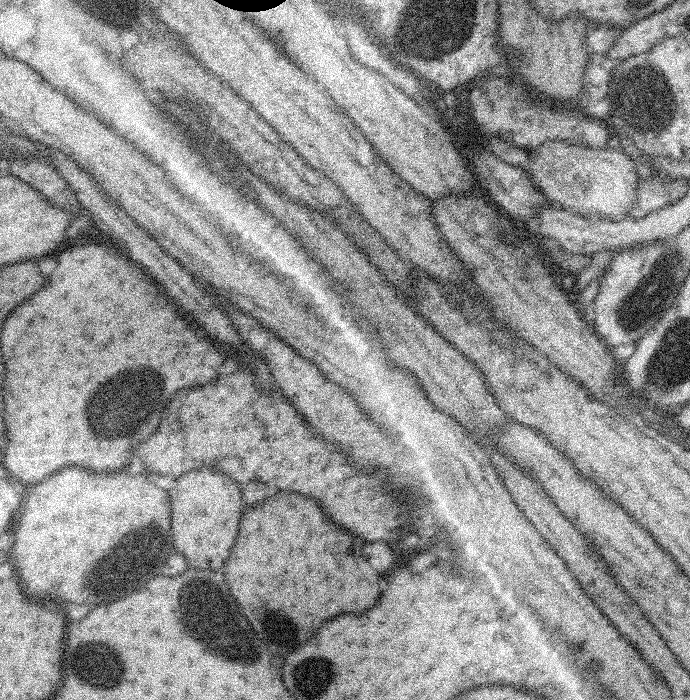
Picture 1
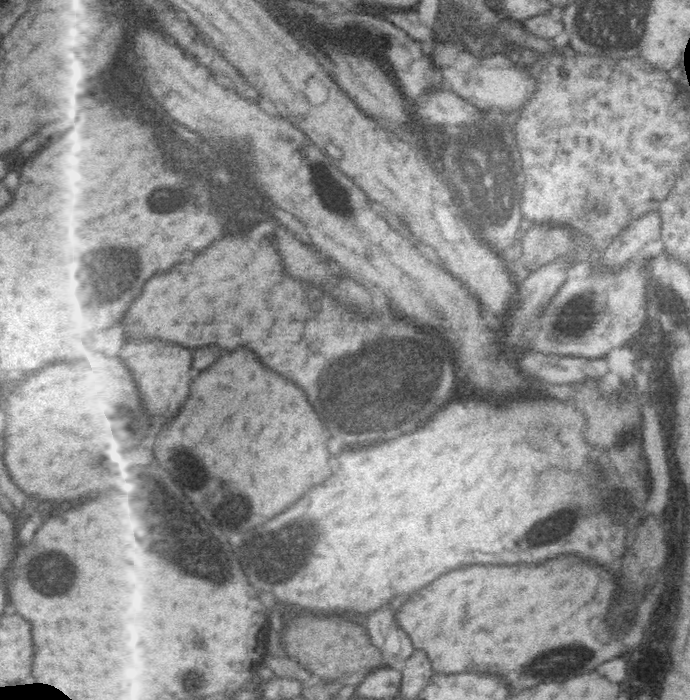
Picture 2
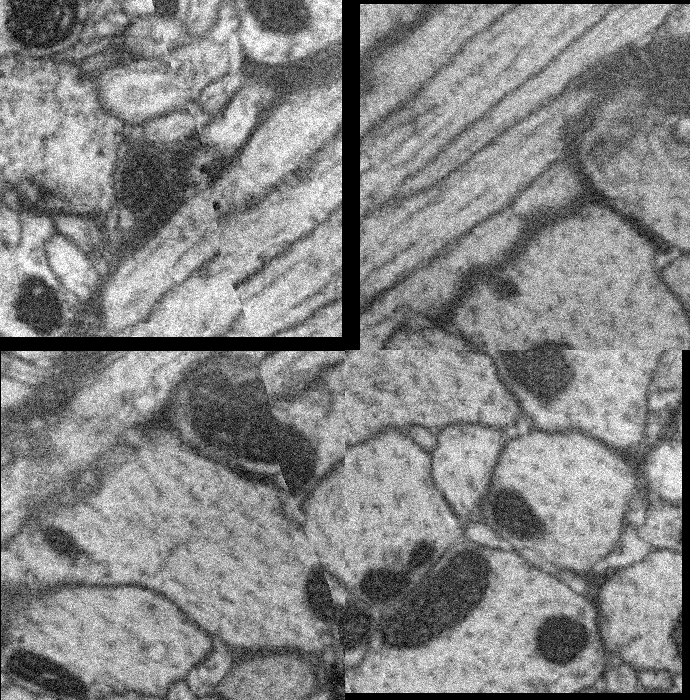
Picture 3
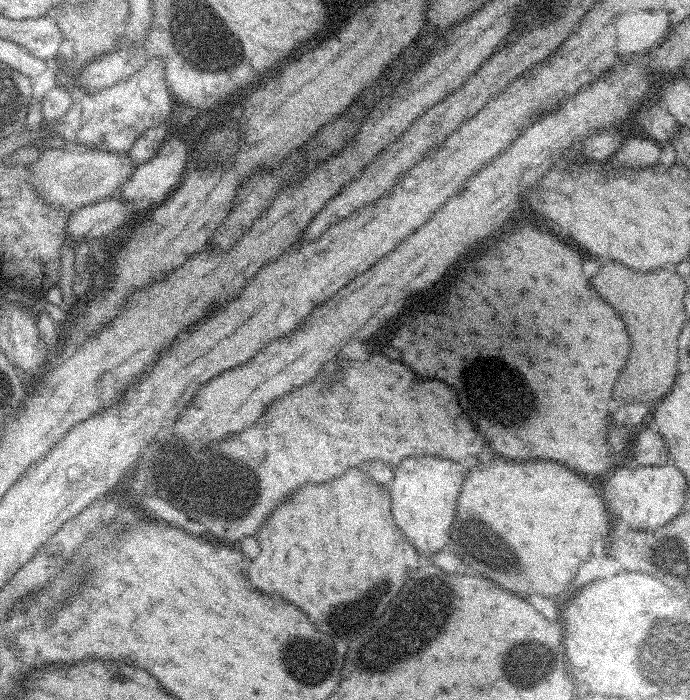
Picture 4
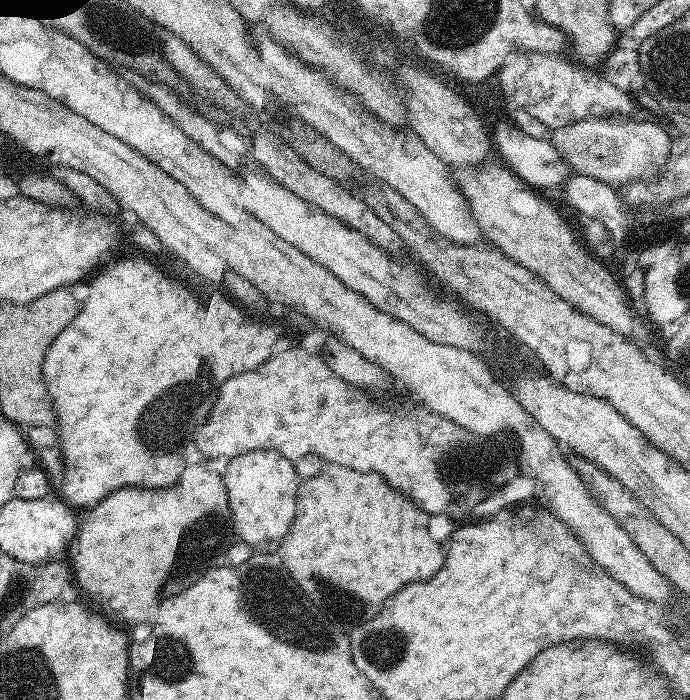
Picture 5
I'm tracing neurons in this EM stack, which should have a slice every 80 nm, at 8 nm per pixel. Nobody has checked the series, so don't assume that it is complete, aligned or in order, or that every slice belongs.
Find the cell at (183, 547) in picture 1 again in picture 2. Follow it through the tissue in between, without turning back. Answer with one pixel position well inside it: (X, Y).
(165, 370)

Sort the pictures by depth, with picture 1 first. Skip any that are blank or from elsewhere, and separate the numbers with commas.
1, 5, 4, 3, 2

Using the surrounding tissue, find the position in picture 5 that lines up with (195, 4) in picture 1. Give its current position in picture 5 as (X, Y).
(220, 36)

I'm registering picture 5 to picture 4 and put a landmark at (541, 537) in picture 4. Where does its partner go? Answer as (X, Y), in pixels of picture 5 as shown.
(149, 560)

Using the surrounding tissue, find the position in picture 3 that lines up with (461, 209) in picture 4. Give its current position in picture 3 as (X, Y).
(539, 194)

